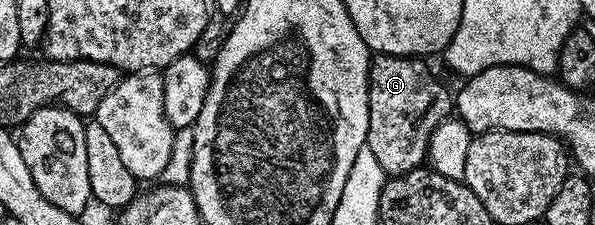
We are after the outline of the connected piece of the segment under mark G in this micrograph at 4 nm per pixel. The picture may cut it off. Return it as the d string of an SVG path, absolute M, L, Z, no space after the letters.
M378 53L369 63L369 126L365 144L379 162L379 167L389 177L398 177L412 169L422 168L429 156L429 140L439 127L454 112L455 97L449 89L425 66L420 57L400 57L390 53Z

